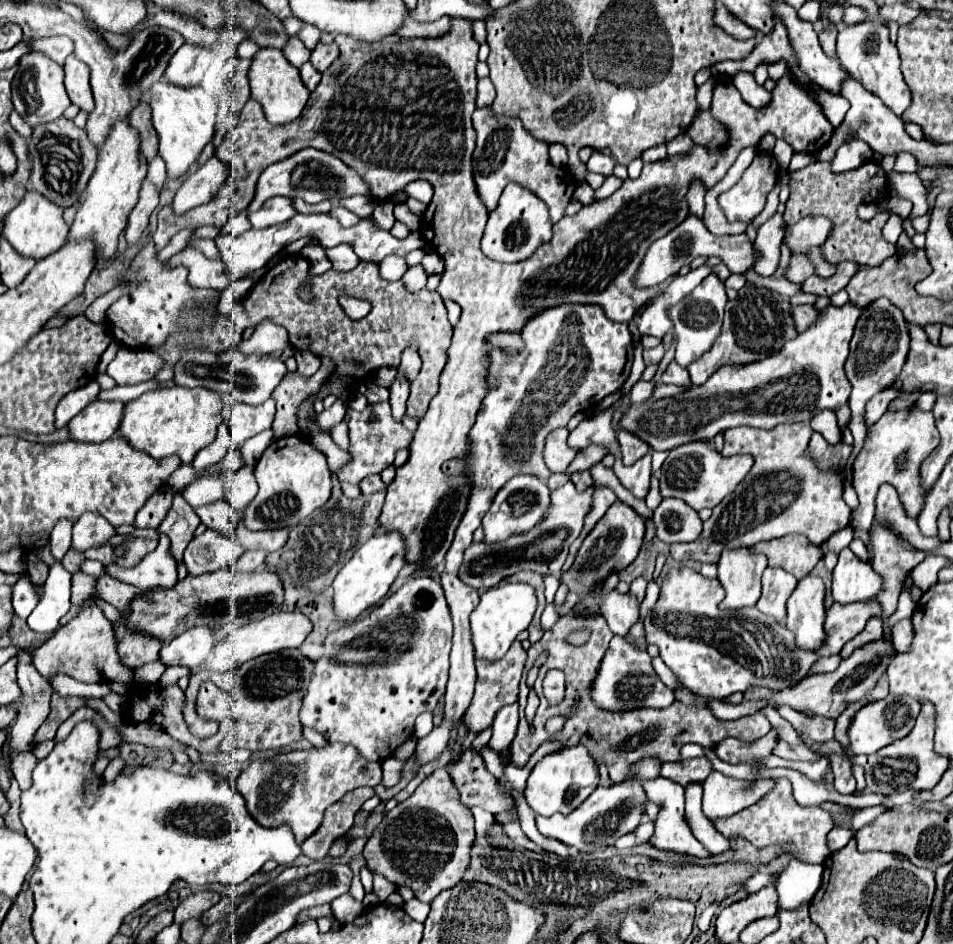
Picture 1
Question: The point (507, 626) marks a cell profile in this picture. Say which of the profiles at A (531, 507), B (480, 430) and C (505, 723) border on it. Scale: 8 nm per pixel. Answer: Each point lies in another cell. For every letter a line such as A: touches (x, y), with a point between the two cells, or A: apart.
A: apart
B: touches (470, 626)
C: apart

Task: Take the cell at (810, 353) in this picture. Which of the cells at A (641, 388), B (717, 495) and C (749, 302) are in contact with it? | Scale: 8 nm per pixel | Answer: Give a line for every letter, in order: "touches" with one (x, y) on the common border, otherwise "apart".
A: touches (638, 402)
B: touches (691, 441)
C: touches (745, 364)

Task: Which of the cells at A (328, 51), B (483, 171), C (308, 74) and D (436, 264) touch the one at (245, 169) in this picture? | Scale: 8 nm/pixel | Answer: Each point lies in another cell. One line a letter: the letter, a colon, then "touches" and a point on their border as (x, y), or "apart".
A: touches (335, 58)
B: touches (471, 163)
C: touches (318, 83)
D: touches (443, 261)

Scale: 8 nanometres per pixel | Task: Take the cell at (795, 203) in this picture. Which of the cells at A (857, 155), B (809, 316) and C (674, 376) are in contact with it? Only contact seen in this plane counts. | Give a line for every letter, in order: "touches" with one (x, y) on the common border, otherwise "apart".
A: touches (849, 170)
B: apart
C: apart

